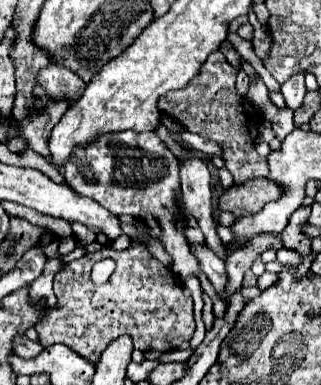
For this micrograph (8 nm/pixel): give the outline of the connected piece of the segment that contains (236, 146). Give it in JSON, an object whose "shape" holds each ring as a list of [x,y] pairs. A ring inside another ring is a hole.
{"shape":[[[214,52],[208,56],[200,74],[188,88],[170,91],[160,96],[158,101],[160,112],[176,118],[188,132],[194,132],[202,138],[218,142],[222,146],[222,158],[226,168],[234,176],[234,184],[242,184],[250,178],[266,178],[268,164],[256,152],[256,138],[258,138],[258,124],[256,124],[256,110],[250,100],[236,92],[236,76],[230,76],[230,64],[222,56],[222,52]]]}

